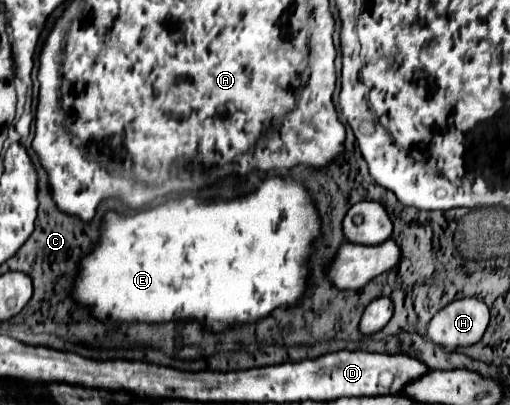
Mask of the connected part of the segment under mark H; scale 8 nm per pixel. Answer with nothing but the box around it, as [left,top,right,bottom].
[426,297,490,349]

